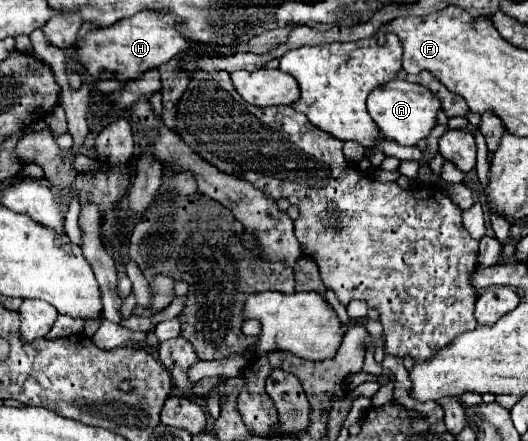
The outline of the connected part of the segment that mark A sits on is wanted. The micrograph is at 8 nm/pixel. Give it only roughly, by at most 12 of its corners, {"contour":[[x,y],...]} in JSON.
{"contour":[[395,78],[367,98],[383,136],[415,146],[437,126],[441,100]]}

